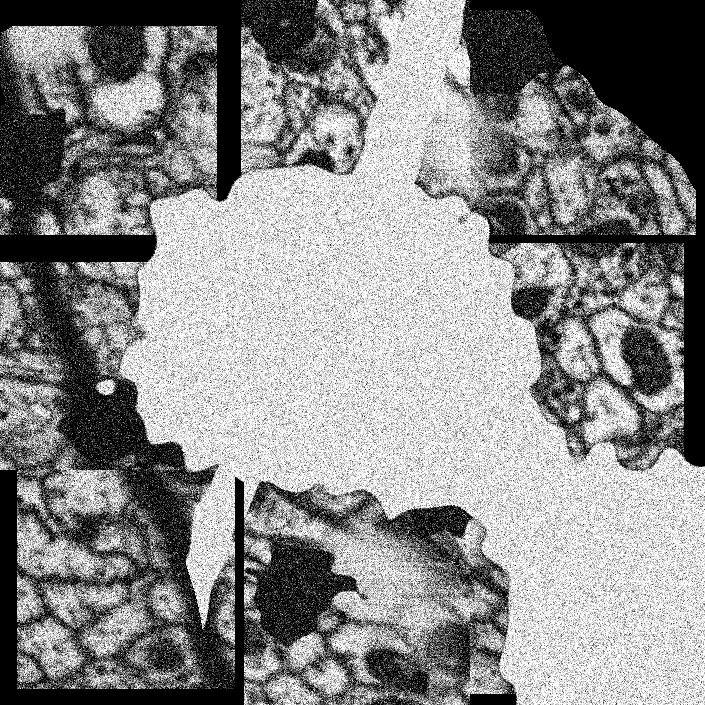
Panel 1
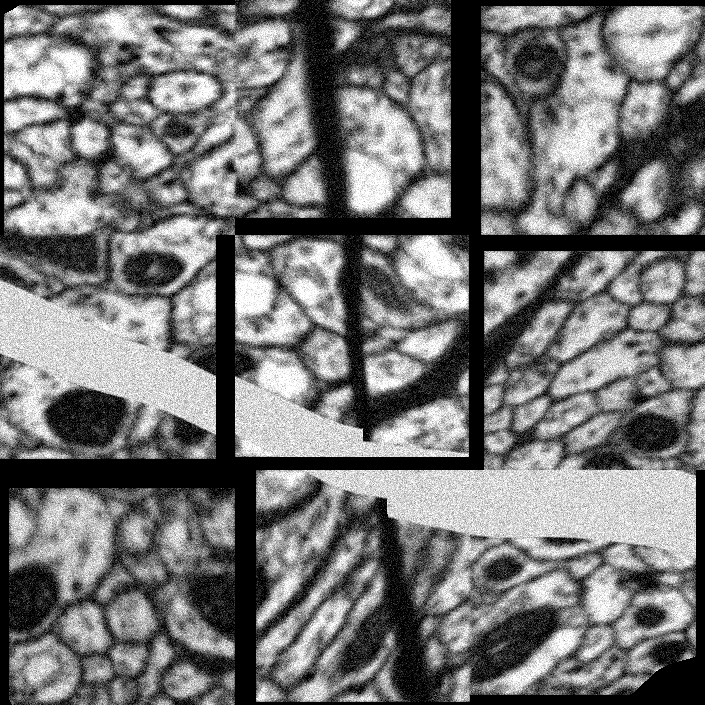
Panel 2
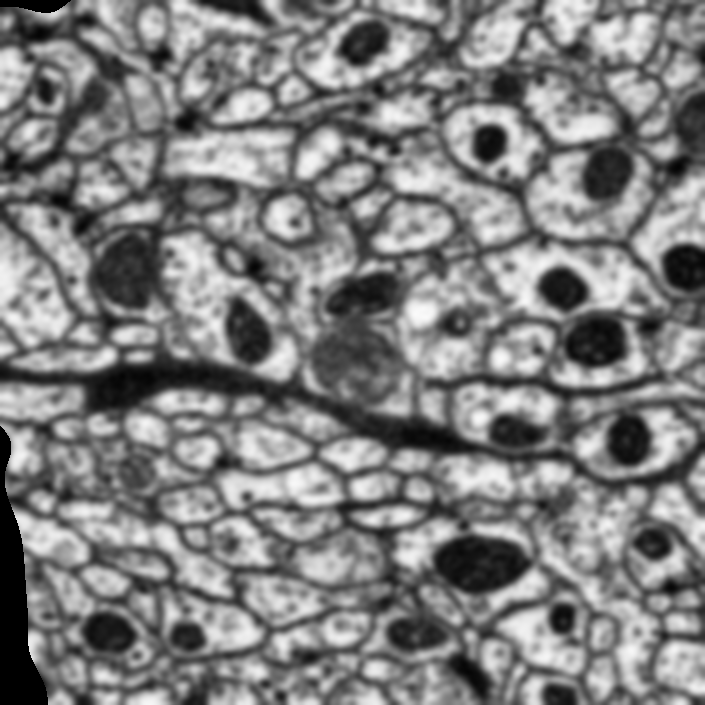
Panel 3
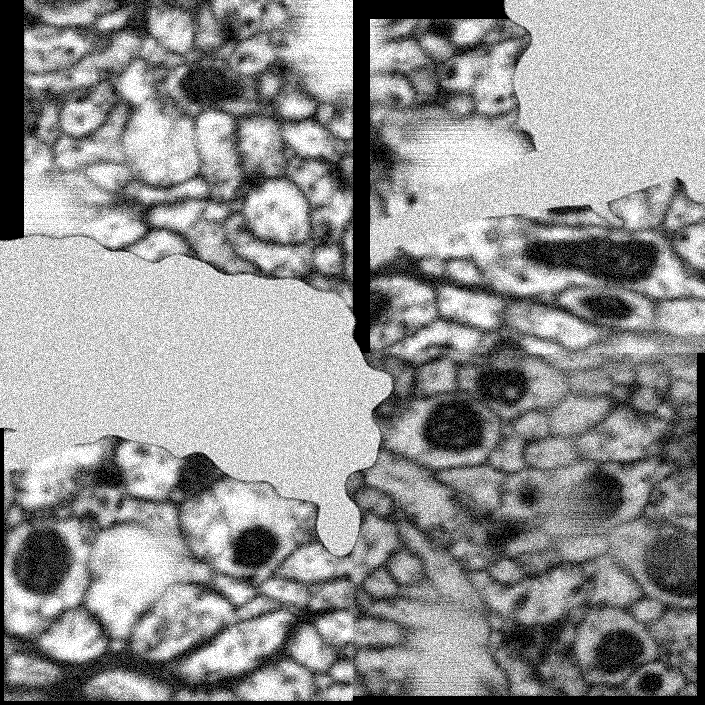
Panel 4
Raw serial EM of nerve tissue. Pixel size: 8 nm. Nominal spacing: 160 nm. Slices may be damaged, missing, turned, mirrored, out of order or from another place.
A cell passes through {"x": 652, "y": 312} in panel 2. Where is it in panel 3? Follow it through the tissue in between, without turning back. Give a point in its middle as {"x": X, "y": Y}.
{"x": 199, "y": 454}

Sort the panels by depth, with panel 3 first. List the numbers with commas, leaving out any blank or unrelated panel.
3, 2, 4, 1

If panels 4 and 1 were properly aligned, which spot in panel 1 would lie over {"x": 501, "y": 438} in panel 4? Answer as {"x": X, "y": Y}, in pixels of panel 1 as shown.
{"x": 340, "y": 704}

